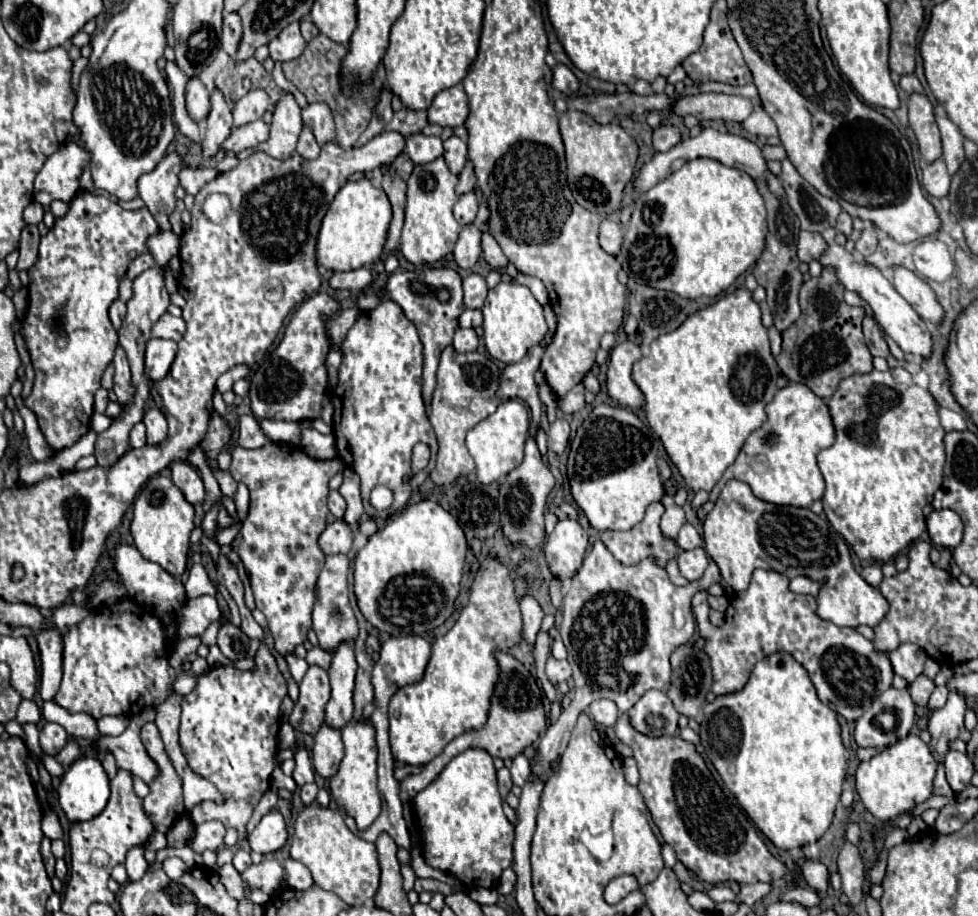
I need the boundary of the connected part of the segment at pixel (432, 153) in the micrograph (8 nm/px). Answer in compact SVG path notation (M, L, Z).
M415 133L407 137L405 153L415 165L425 165L443 155L443 141L439 137L427 137L423 133Z

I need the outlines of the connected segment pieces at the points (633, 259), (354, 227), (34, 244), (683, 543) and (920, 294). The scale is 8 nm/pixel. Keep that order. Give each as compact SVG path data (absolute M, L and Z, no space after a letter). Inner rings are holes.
M699 157L687 161L679 171L671 173L667 179L659 181L655 187L637 197L635 211L629 225L625 227L623 247L617 257L623 261L637 283L649 285L653 289L675 291L685 299L717 297L759 259L767 235L765 217L767 211L763 207L763 199L755 187L755 181L745 171ZM669 243L673 247L675 259L669 259Z
M359 179L345 183L331 201L317 235L317 263L329 271L353 271L371 265L381 253L391 221L391 203L383 189L375 189L371 181Z
M27 225L21 231L17 271L31 269L37 263L37 259L39 259L39 231L37 231L37 225Z
M685 523L685 525L681 527L681 531L679 531L679 535L677 535L675 541L677 541L677 545L679 545L681 549L695 549L695 547L703 545L701 535L697 533L697 529L695 529L691 523Z
M893 265L893 287L897 289L897 293L929 323L941 323L943 319L943 309L935 299L935 293L931 291L931 287L927 285L927 281L923 281L921 277L917 277L913 271L901 267L901 265Z

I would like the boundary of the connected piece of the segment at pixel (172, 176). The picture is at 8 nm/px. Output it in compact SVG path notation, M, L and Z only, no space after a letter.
M177 153L173 155L165 155L163 161L151 171L151 173L145 173L139 177L137 181L137 187L139 187L139 197L145 201L147 209L155 215L157 223L161 229L171 229L169 227L169 213L175 209L175 187L179 185L179 169L181 169L181 157Z

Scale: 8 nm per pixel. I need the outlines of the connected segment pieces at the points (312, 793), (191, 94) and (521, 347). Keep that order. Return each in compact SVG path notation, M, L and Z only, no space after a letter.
M307 783L307 785L303 785L303 787L301 787L301 801L303 801L305 805L311 805L311 803L315 801L315 797L317 797L317 791L319 791L317 783Z
M189 79L187 83L187 113L195 123L201 123L207 115L209 115L209 91L205 89L205 85L199 79Z
M501 281L493 289L483 305L483 341L487 353L503 363L517 363L523 359L527 349L535 347L547 333L547 325L543 319L543 307L531 295L531 291L517 281Z

